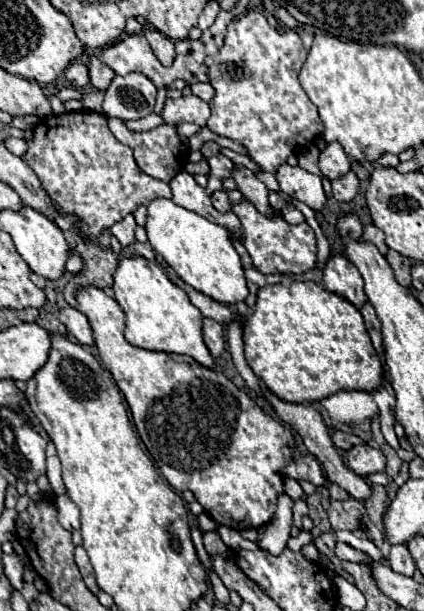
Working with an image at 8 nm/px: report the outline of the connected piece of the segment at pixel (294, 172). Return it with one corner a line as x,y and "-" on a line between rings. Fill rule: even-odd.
288,163
280,165
274,175
278,179
282,193
306,203
314,211
324,209
326,195
324,195
324,189
322,189
318,175
312,175
312,173
304,171
302,167
290,167

